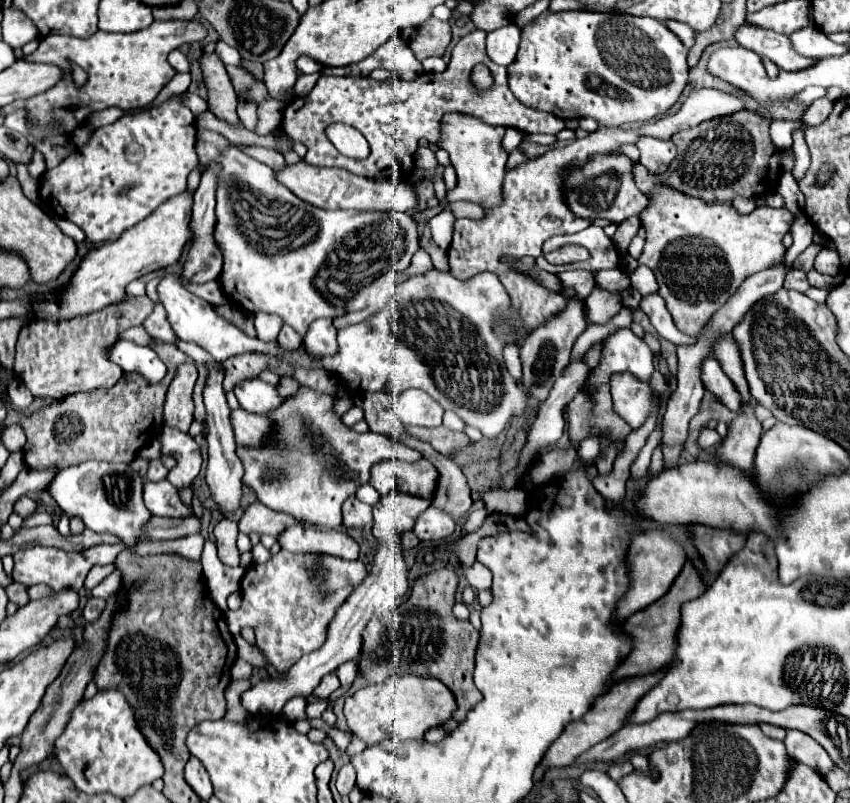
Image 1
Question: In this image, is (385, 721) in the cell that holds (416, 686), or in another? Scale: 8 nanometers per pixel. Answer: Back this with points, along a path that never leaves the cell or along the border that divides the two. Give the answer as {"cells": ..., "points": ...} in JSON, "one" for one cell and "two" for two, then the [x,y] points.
{"cells":"one","points":[[402,706]]}

